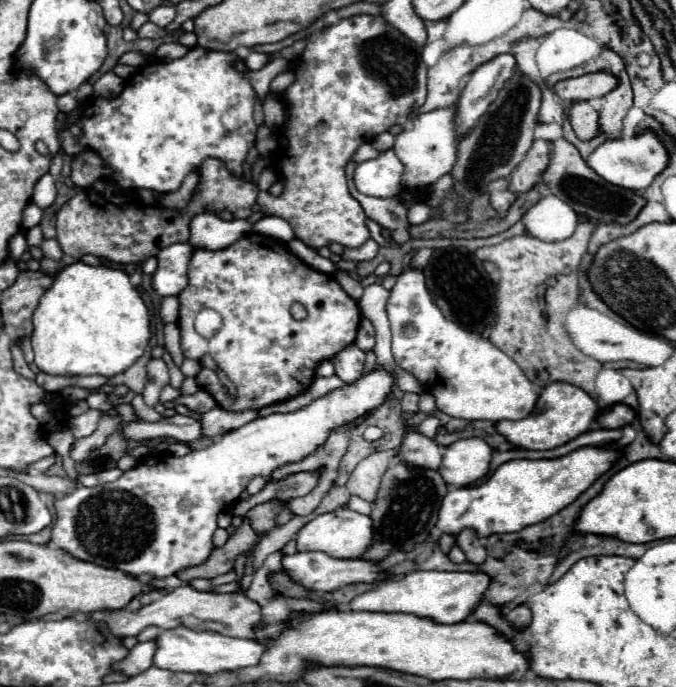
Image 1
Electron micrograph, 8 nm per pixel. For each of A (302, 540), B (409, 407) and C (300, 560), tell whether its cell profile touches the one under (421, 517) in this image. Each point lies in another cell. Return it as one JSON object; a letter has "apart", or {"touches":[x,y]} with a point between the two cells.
{"A":{"touches":[371,538]},"B":"apart","C":{"touches":[366,560]}}

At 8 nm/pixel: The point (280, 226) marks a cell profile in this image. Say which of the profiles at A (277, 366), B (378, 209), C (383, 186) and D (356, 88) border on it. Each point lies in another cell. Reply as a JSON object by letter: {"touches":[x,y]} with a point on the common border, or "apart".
{"A":{"touches":[270,237]},"B":"apart","C":"apart","D":{"touches":[285,221]}}

